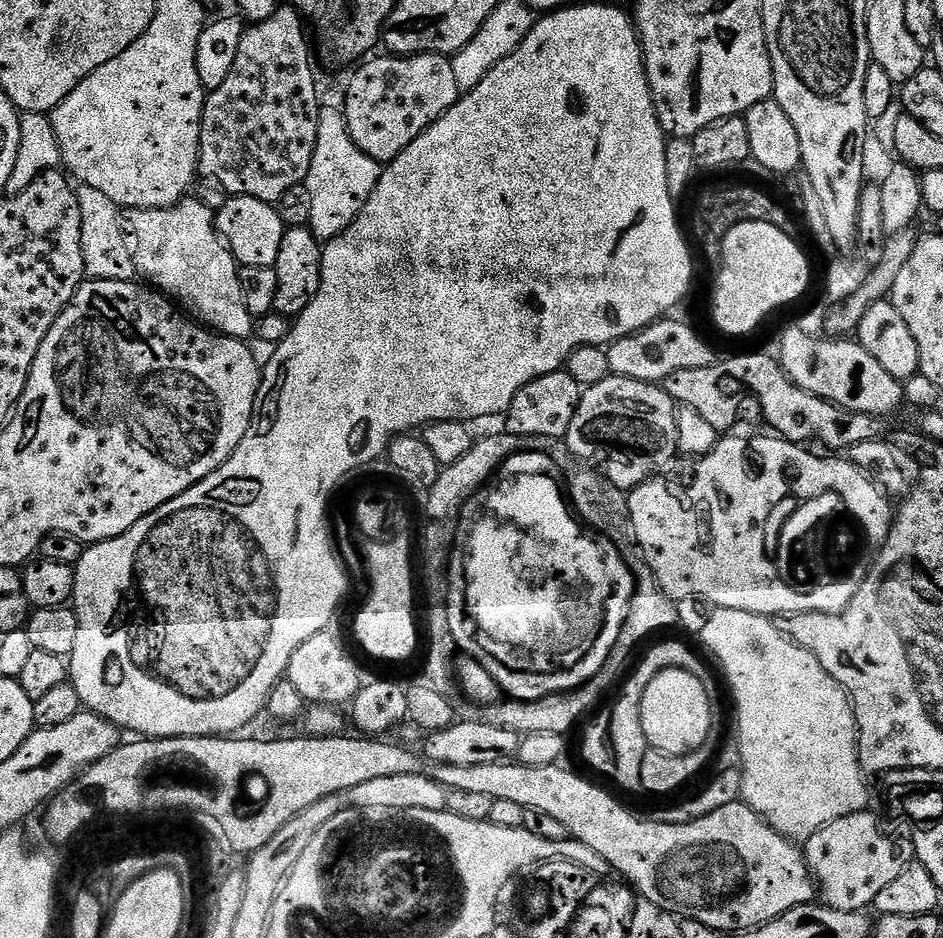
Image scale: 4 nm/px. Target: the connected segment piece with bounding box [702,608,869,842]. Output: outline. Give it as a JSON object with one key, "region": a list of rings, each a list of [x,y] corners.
{"region":[[[716,608],[708,617],[702,639],[704,639],[705,646],[716,655],[717,662],[724,667],[725,677],[723,676],[723,679],[726,684],[726,679],[728,679],[728,684],[732,687],[732,696],[736,699],[736,724],[740,727],[740,761],[738,764],[744,773],[743,803],[751,806],[775,832],[793,842],[810,839],[814,834],[818,834],[818,830],[822,830],[822,826],[826,826],[830,822],[838,822],[838,818],[846,818],[846,814],[865,811],[869,807],[868,784],[864,781],[866,773],[860,767],[856,710],[852,707],[852,702],[844,687],[830,674],[826,674],[826,670],[822,670],[822,662],[818,662],[818,658],[814,658],[814,654],[810,654],[810,650],[798,646],[785,632],[778,630],[775,619],[750,614],[746,610]]]}

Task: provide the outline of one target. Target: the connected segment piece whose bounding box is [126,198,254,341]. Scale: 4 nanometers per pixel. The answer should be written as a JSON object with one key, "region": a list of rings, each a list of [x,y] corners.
{"region":[[[185,198],[181,200],[180,203],[170,206],[169,208],[137,208],[127,213],[126,220],[130,225],[131,235],[132,232],[136,235],[136,244],[134,240],[136,271],[141,277],[145,276],[143,279],[147,281],[151,287],[159,290],[163,295],[167,296],[169,300],[179,305],[189,317],[195,318],[201,325],[203,325],[203,327],[214,332],[219,332],[221,336],[232,336],[235,340],[247,341],[254,332],[254,318],[250,314],[250,310],[246,310],[246,302],[242,299],[242,282],[238,282],[240,268],[232,256],[232,251],[228,249],[227,244],[220,239],[220,234],[216,231],[216,218],[213,209],[208,209],[200,200],[192,199],[193,198]]]}

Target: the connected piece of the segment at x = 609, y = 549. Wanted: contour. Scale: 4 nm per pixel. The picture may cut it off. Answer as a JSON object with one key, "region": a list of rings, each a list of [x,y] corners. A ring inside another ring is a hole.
{"region":[[[584,530],[582,537],[592,544],[592,547],[596,548],[597,556],[600,556],[600,563],[604,568],[605,580],[608,583],[607,596],[604,598],[604,607],[600,608],[599,628],[596,628],[590,650],[585,655],[580,656],[580,659],[564,668],[551,668],[551,671],[521,670],[516,667],[516,676],[512,676],[513,666],[502,662],[497,657],[484,658],[484,656],[479,656],[476,659],[496,679],[505,693],[508,693],[512,688],[516,688],[516,692],[520,692],[520,700],[540,700],[542,697],[548,696],[548,688],[553,688],[556,692],[571,692],[572,689],[580,687],[581,684],[585,684],[590,678],[594,678],[594,674],[598,674],[598,670],[602,670],[602,666],[606,662],[606,658],[610,654],[614,642],[618,642],[618,634],[624,625],[628,608],[632,604],[634,577],[629,572],[628,566],[624,562],[624,557],[620,555],[620,551],[606,537],[592,530]],[[610,588],[616,588],[616,594],[618,594],[616,596],[616,606],[610,604]]]}

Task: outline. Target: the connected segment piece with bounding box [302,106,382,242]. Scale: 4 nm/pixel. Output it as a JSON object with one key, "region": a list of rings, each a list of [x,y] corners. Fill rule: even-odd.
{"region":[[[321,107],[318,118],[318,142],[314,142],[314,158],[310,158],[310,170],[304,180],[303,191],[308,191],[307,227],[312,229],[317,240],[327,242],[333,240],[342,230],[346,230],[362,214],[362,206],[374,194],[374,186],[378,186],[382,166],[370,154],[358,150],[354,138],[350,138],[350,130],[346,126],[346,118],[339,107]]]}

